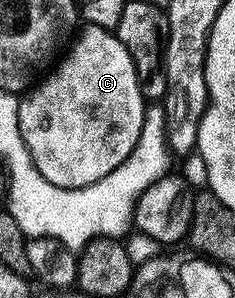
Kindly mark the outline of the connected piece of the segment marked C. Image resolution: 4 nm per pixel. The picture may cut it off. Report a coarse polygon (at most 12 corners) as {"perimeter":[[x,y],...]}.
{"perimeter":[[88,25],[18,101],[44,178],[92,185],[146,108],[115,32]]}

